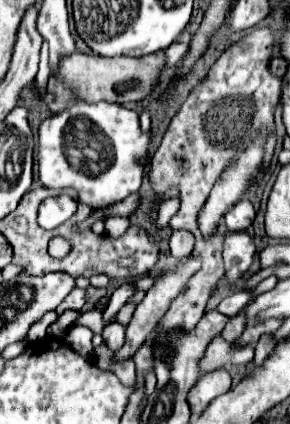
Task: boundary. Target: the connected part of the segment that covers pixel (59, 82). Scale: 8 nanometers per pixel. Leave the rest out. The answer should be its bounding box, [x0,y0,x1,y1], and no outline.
[36,52,162,114]

